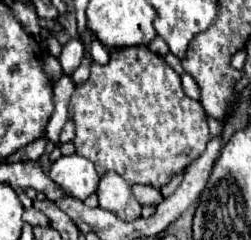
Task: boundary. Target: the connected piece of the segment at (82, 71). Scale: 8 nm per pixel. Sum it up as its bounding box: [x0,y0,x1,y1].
[71,45,92,84]

